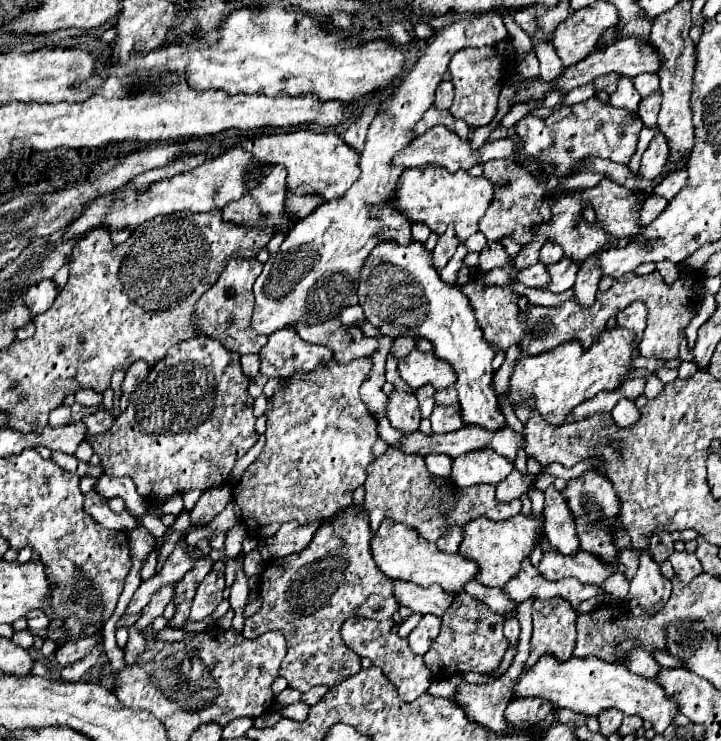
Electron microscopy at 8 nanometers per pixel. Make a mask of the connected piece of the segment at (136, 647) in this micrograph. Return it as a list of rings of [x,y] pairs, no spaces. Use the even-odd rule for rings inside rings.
[[[130,626],[128,634],[130,634],[130,638],[128,638],[128,644],[124,648],[124,660],[132,662],[132,658],[136,658],[136,654],[140,654],[140,650],[144,650],[146,638],[144,638],[144,632],[138,630],[136,626]]]

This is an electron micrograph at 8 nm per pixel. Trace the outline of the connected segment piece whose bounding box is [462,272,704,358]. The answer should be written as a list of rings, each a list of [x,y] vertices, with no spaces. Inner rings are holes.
[[[480,272],[472,282],[462,286],[462,290],[468,298],[472,298],[472,308],[476,312],[476,320],[484,332],[486,342],[490,342],[498,350],[506,350],[510,344],[520,342],[524,356],[548,352],[556,348],[560,342],[568,342],[572,338],[584,342],[584,346],[590,346],[604,332],[610,316],[618,314],[620,310],[624,310],[624,306],[632,304],[634,300],[644,300],[648,306],[648,338],[642,338],[640,354],[654,356],[654,358],[676,358],[678,344],[682,340],[682,330],[688,326],[690,318],[694,316],[696,302],[704,296],[700,278],[694,280],[694,276],[690,274],[682,274],[672,286],[668,286],[658,272],[652,272],[648,276],[638,276],[636,272],[628,272],[622,278],[614,280],[614,284],[606,292],[598,290],[592,306],[582,306],[574,298],[552,308],[530,306],[528,320],[520,322],[518,294],[510,288],[498,288],[498,286],[484,288],[482,278],[484,278],[484,272]]]

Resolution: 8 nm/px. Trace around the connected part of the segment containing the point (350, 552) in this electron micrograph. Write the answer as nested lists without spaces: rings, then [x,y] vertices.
[[[350,504],[346,508],[340,508],[334,518],[326,520],[320,526],[320,530],[316,532],[308,548],[304,548],[298,554],[290,554],[286,558],[278,558],[270,562],[262,572],[260,578],[262,606],[256,614],[246,618],[242,634],[244,638],[258,638],[270,630],[280,630],[284,634],[288,642],[288,652],[286,658],[282,660],[280,676],[286,678],[290,688],[298,692],[306,692],[312,686],[320,685],[332,688],[360,672],[361,657],[350,648],[346,648],[340,636],[340,628],[350,616],[390,620],[398,610],[398,600],[392,590],[392,580],[380,574],[380,570],[376,570],[376,564],[372,562],[372,554],[368,550],[368,538],[372,538],[368,512],[364,508],[356,508],[354,504]]]

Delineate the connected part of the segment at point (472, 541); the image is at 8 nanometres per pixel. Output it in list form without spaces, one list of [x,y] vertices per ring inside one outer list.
[[[518,514],[516,518],[508,520],[488,520],[488,518],[476,518],[464,524],[464,536],[462,544],[458,548],[458,554],[462,554],[468,560],[474,560],[478,564],[476,580],[484,586],[496,586],[502,588],[508,578],[514,578],[520,570],[520,562],[524,556],[530,556],[532,548],[538,542],[538,526],[542,526],[544,520],[536,516],[524,516]]]

